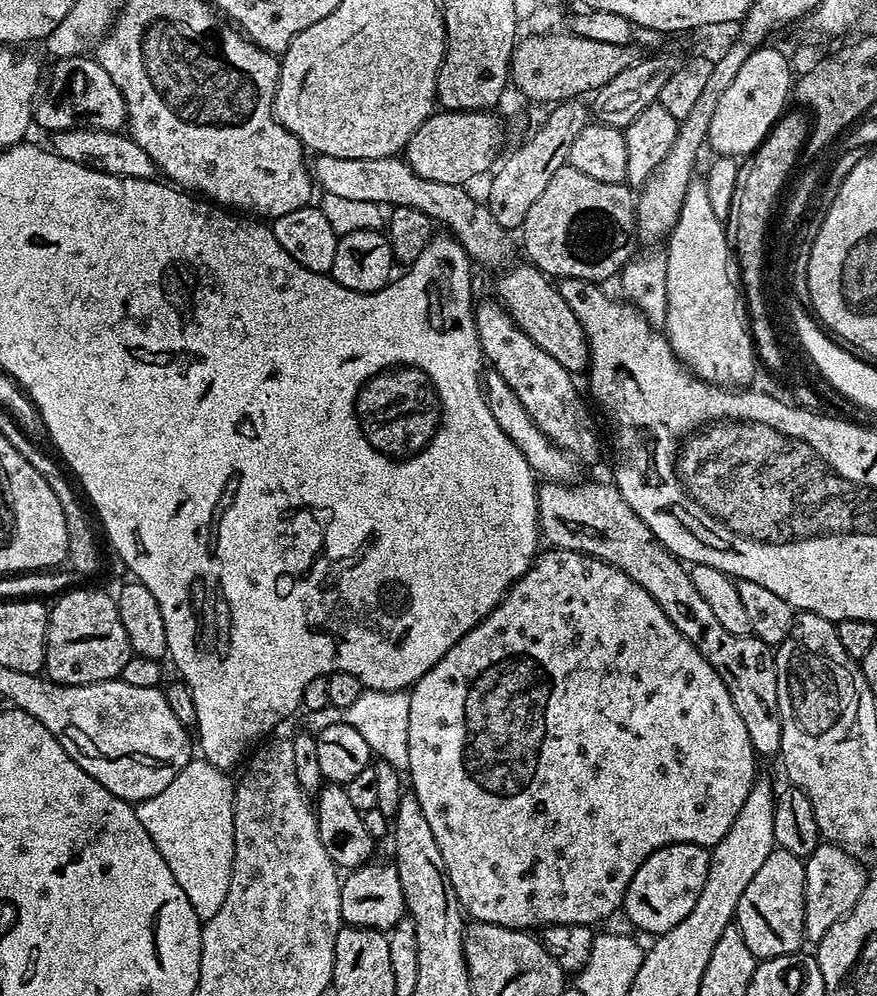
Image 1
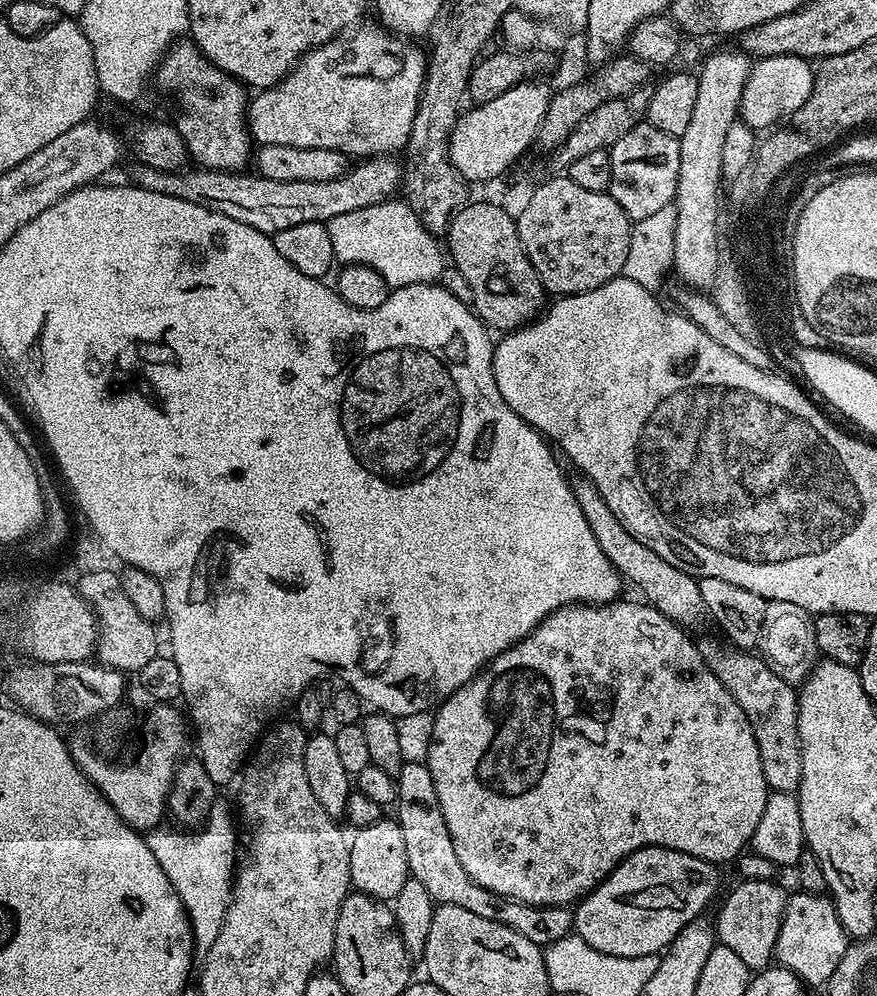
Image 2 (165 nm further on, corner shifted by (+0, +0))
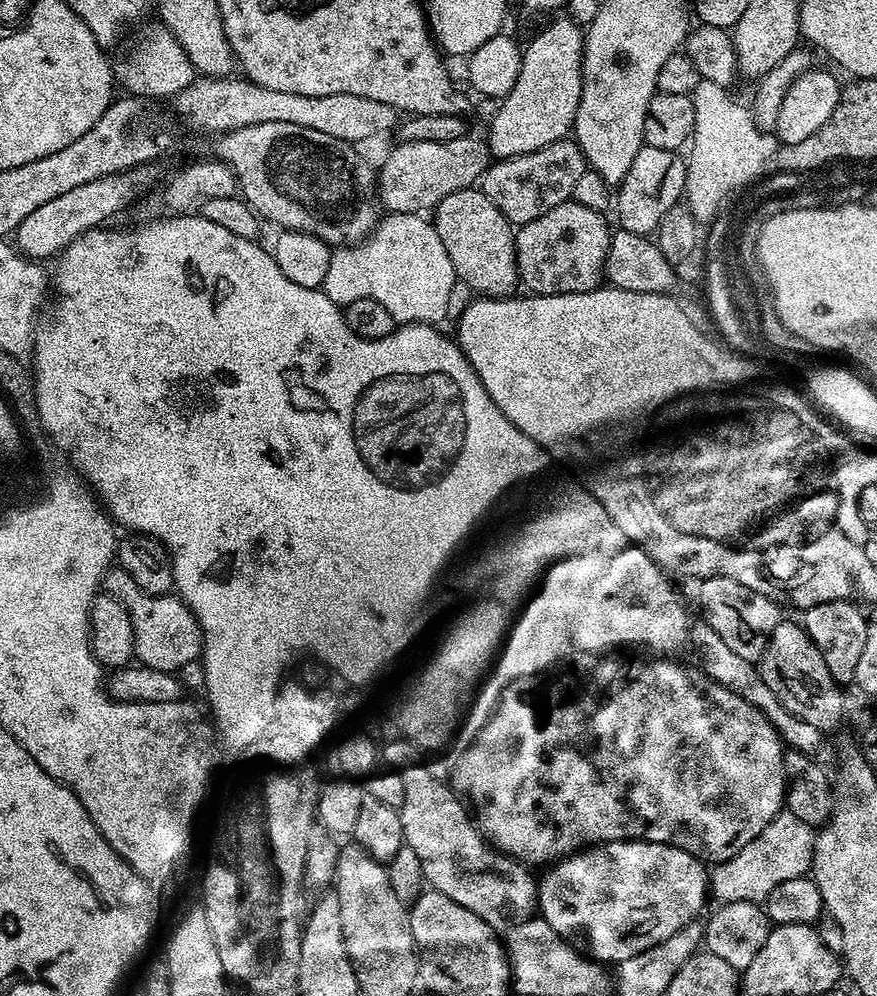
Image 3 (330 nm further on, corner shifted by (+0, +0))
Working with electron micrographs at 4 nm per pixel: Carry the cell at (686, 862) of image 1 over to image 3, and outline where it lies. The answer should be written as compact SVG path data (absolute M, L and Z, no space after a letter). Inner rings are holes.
M619 840L609 844L594 844L579 852L573 852L571 856L566 856L563 860L555 861L545 872L548 873L544 877L541 875L538 880L539 915L559 936L564 937L573 945L579 946L591 959L597 962L609 962L608 960L619 962L626 958L634 958L634 954L642 954L662 942L666 942L666 938L678 934L678 930L682 930L682 926L693 923L699 917L696 915L703 910L704 899L709 899L710 896L710 872L705 861L699 860L697 856L691 856L689 852L681 848L649 840Z

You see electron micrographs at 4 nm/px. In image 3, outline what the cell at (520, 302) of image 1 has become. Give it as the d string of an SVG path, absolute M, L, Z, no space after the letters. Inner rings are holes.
M479 187L463 188L454 194L446 194L442 202L434 209L434 223L438 230L438 238L442 238L442 246L446 246L446 254L450 254L450 262L454 262L457 281L468 288L473 288L476 294L484 298L499 298L511 296L517 291L518 277L516 275L516 233L514 225L490 202L486 193Z

